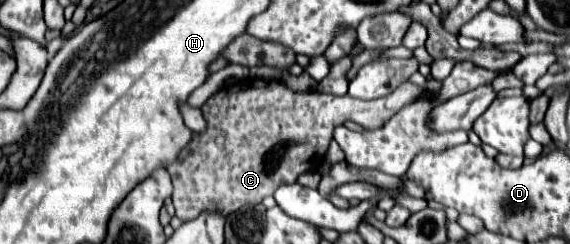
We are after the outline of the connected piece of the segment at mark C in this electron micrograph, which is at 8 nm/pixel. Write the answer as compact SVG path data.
M241 79L231 85L225 85L223 89L213 93L203 105L203 117L207 121L207 129L201 133L193 133L191 141L183 147L177 159L165 167L173 181L173 205L177 217L181 221L189 221L205 209L219 209L223 215L229 215L241 209L243 205L257 205L267 195L273 195L277 187L285 183L295 183L301 173L311 171L311 167L313 169L319 167L325 161L325 153L333 139L333 129L337 125L343 125L345 121L355 121L363 127L379 129L399 109L407 107L409 103L415 103L425 93L427 89L423 85L415 85L409 81L397 87L397 91L393 91L391 95L375 101L361 101L349 95L337 97L319 91L295 93L289 87L285 87L285 83L279 79L269 79L269 81Z

